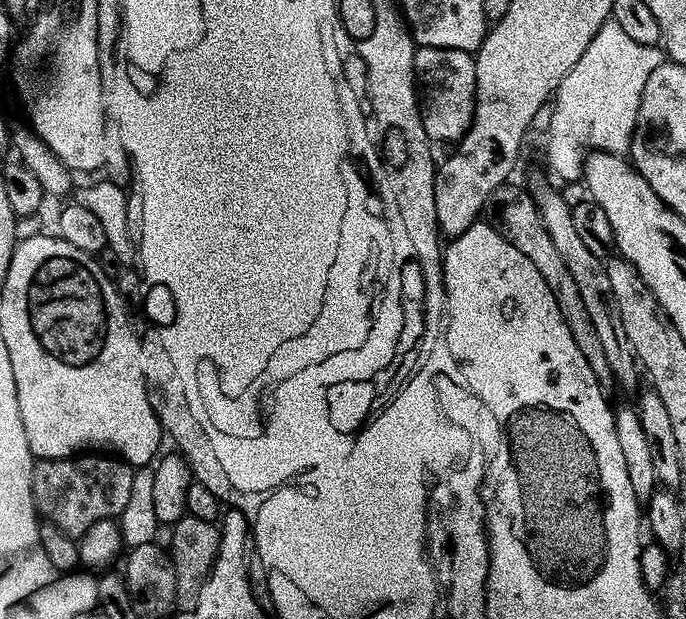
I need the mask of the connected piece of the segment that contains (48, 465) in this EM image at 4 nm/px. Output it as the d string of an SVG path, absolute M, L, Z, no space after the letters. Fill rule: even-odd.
M84 454L67 460L40 460L32 469L32 499L39 515L47 523L58 526L64 535L73 538L83 536L94 522L119 517L130 502L130 490L134 490L134 468L126 460L113 458L108 454Z

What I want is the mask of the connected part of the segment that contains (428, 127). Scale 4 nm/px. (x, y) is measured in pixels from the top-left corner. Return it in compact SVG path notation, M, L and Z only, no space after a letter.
M417 47L416 75L426 82L424 129L434 142L458 142L471 128L476 114L477 74L475 57L466 51L448 47Z

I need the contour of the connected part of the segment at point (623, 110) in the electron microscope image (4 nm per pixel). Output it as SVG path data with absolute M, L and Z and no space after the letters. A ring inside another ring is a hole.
M609 19L594 34L586 54L559 84L552 100L554 110L548 124L546 158L551 168L562 178L583 175L584 149L627 153L636 130L636 116L644 101L648 79L662 63L659 47L634 42L622 26Z

